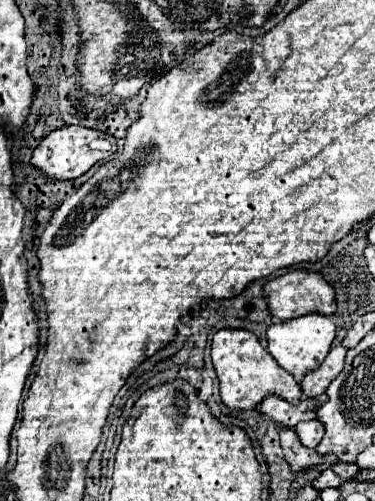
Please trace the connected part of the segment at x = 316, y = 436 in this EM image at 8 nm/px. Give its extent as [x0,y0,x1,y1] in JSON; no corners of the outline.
[296,420,324,448]

